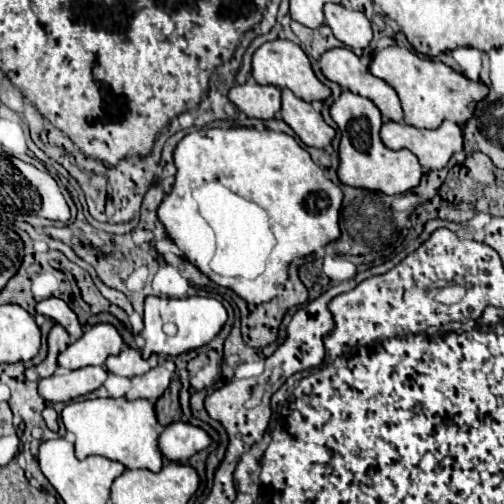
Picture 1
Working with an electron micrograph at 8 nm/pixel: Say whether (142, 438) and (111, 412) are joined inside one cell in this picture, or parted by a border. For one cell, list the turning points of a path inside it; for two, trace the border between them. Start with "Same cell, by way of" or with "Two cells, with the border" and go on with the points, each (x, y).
Same cell, by way of (126, 426)

